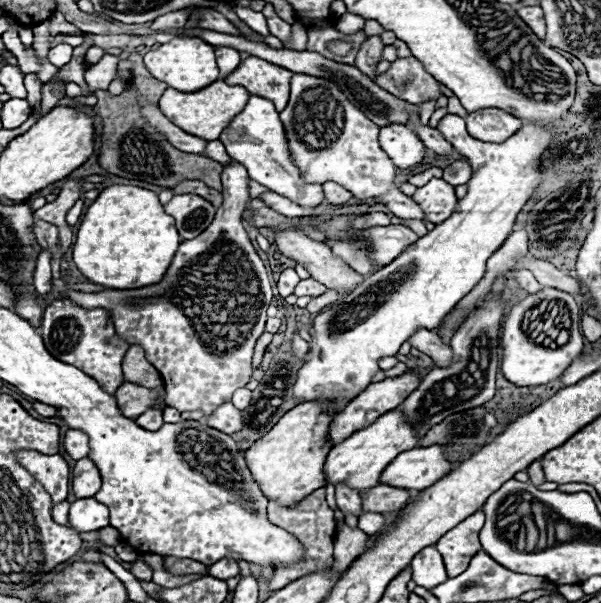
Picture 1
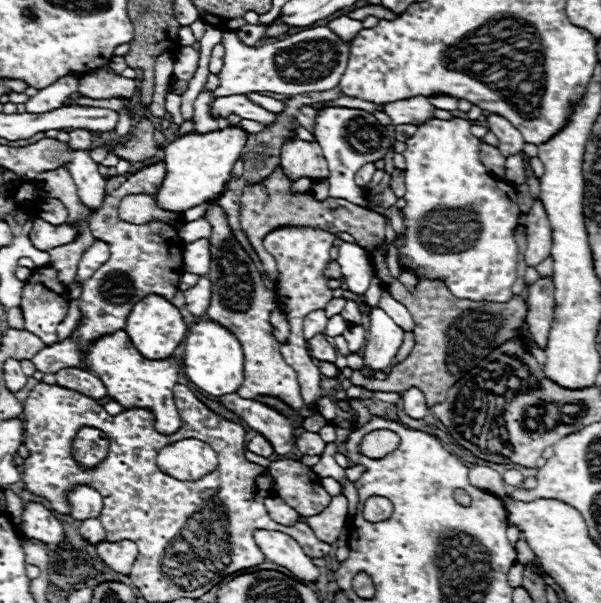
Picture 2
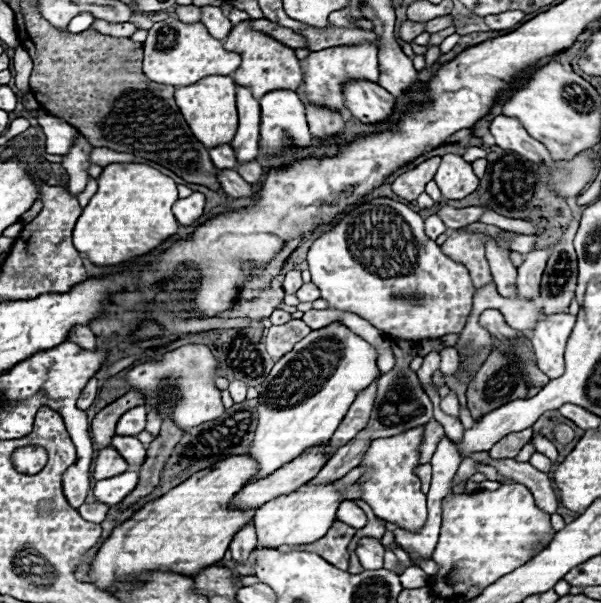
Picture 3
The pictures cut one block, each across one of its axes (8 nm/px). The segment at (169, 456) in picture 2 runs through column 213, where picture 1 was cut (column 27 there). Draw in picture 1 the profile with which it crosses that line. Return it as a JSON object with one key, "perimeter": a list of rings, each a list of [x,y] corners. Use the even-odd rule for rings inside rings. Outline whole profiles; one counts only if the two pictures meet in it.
{"perimeter":[[[18,450],[14,452],[14,458],[44,486],[44,490],[52,498],[52,506],[66,500],[70,486],[70,468],[64,456],[43,455],[40,452],[36,454],[36,450]]]}

